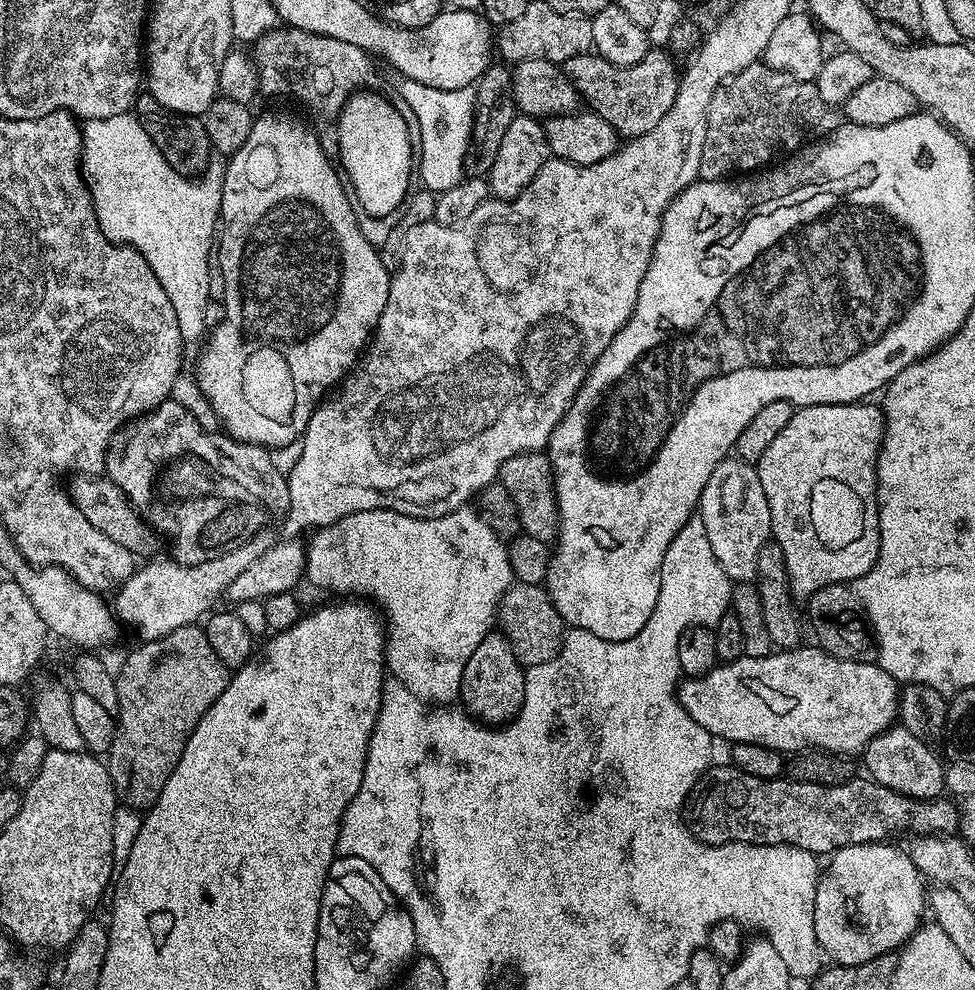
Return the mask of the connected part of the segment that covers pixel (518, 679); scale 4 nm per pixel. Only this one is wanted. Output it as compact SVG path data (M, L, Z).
M493 630L478 642L470 662L466 662L466 670L462 670L459 703L469 716L489 726L503 726L520 713L524 701L524 674L525 669L514 658L507 636Z

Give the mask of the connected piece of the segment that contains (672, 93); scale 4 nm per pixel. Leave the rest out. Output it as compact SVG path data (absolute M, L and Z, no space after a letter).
M653 47L642 62L634 66L617 68L606 62L606 58L591 51L578 54L563 61L565 74L571 78L580 99L591 111L597 112L610 126L614 126L617 137L631 138L646 134L646 130L658 126L662 117L674 106L674 98L680 89L680 76L672 56L662 49Z

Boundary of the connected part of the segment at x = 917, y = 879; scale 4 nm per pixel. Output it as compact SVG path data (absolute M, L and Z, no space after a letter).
M892 842L848 844L831 853L829 860L817 879L814 898L814 934L818 934L821 953L827 959L829 956L833 965L852 967L893 953L905 944L926 916L926 886L907 851L895 848Z

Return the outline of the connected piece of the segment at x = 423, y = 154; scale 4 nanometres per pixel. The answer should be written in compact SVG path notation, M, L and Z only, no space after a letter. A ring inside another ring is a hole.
M401 79L400 96L408 103L408 108L412 111L412 116L416 119L414 128L420 131L420 142L418 138L418 176L425 189L429 192L441 193L450 190L450 186L458 186L460 180L465 179L464 159L468 143L472 141L472 111L476 101L475 87L460 90L438 90L432 86L424 86L421 82L408 79Z

